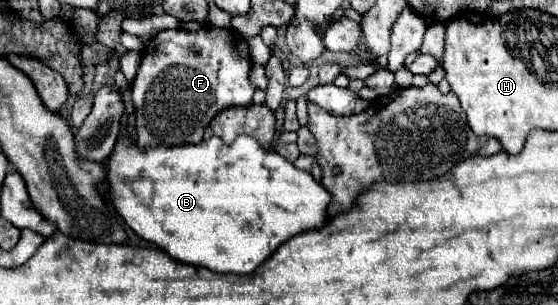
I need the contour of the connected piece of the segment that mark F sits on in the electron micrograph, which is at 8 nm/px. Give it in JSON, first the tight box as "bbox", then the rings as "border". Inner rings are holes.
{"bbox":[133,25,255,145],"border":[[[207,25],[201,31],[167,29],[157,33],[143,51],[141,67],[133,79],[133,105],[137,111],[137,143],[145,145],[181,145],[203,141],[203,131],[209,121],[225,107],[245,107],[251,103],[255,85],[249,81],[251,73],[251,53],[249,45],[241,35],[231,29],[221,29]],[[197,45],[201,51],[193,53],[189,47]]]}

